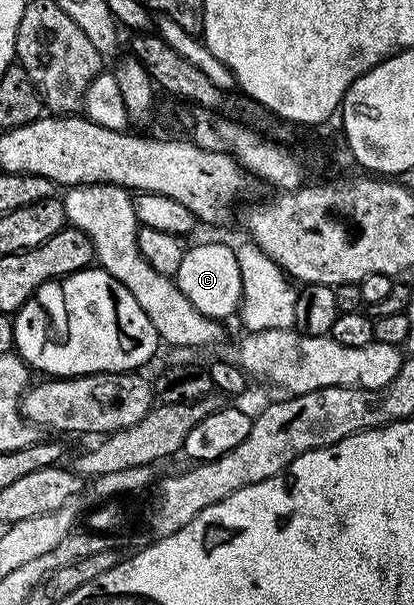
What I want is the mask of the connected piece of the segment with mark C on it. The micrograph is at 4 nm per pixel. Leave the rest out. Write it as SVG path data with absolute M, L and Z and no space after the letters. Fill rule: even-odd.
M199 243L196 247L188 246L181 257L181 269L173 276L175 284L189 297L193 309L205 313L205 317L216 321L227 321L230 315L238 312L239 304L243 302L243 286L241 285L241 265L237 265L236 248L227 243Z

